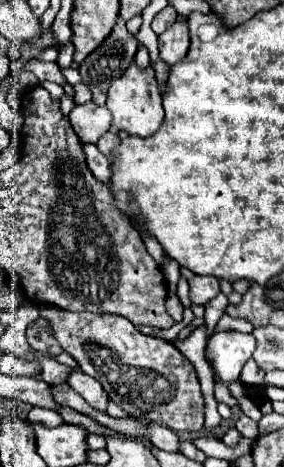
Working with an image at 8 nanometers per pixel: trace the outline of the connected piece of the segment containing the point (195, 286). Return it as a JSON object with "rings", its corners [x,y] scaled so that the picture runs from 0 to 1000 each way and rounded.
{"rings":[[[683,591],[662,608],[676,651],[725,651],[775,625],[761,591]]]}

